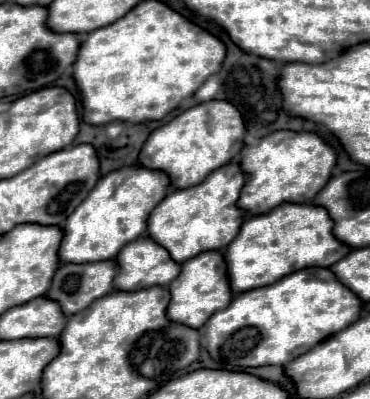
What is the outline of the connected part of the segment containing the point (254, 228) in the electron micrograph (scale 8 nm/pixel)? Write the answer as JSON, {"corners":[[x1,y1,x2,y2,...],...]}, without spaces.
{"corners":[[282,203,276,209,262,213,262,215,252,215,242,223,242,229,238,237,226,247,226,261,230,265,230,285,234,285,234,291,250,291,262,285,270,285,298,269,306,267,332,267,338,263,342,257,346,257,352,249,342,243,338,237,334,237,334,221,322,209,322,205,314,203]]}

